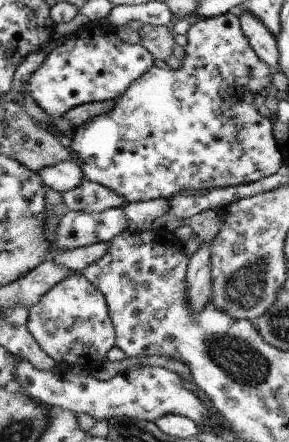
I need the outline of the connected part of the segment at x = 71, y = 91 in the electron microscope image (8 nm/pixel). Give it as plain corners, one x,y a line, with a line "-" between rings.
90,21
80,27
76,32
67,35
66,41
51,51
42,65
32,73
28,81
26,91
30,93
35,103
39,105
51,117
49,126
63,140
70,140
74,129
64,118
69,109
85,102
101,101
102,99
114,98
123,95
136,79
139,79
146,71
154,66
154,57
141,44
128,44
116,35
117,27
101,24
100,21

